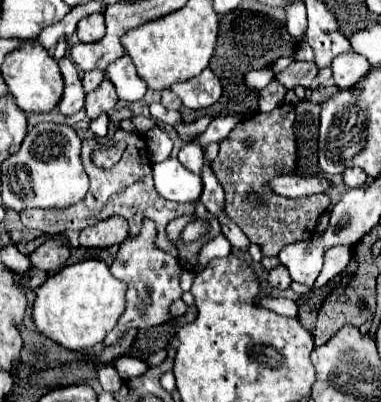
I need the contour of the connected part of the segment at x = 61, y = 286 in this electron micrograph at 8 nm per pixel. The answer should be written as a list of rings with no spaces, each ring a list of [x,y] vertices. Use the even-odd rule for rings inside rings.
[[[84,260],[62,268],[36,290],[32,320],[36,328],[68,350],[92,348],[116,326],[124,312],[126,286],[112,276],[104,260]]]

